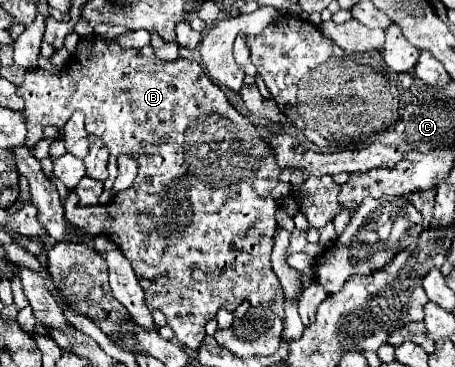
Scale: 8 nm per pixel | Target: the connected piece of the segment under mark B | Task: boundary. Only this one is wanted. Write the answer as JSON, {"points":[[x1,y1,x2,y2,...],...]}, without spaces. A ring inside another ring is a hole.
{"points":[[91,36,91,38,83,38,77,46,77,52,73,54,73,59,70,65,61,72,61,74,53,74,53,72,45,72,41,68,37,70,29,70,25,74,25,82,17,86,17,92,21,94,21,98,25,100,25,116,29,116,29,142,27,146,35,146,41,138,43,138,43,126,57,126,57,128,63,128,65,122,69,120,69,116,75,112,75,110,81,110,87,118,87,132,89,134,95,134,99,136,105,146,109,148,111,154,119,156,119,154,129,154,129,156,135,156,135,160,139,162,139,174,135,178,135,184,129,188,129,194,115,194,113,196,113,202,107,204,107,206,100,206,100,204,93,206,81,206,79,204,78,196,70,191,64,202,64,214,65,218,89,232,91,236,99,236,99,234,107,234,111,236,111,240,119,246,119,250,129,258,135,274,137,274,137,280,145,292,145,302,151,310,159,308,165,316,167,316,167,322,169,326,173,328,179,344,183,348,189,348,189,350,197,350,201,340,205,338,205,332,203,332,203,324,209,320,209,318,215,318,217,310,221,306,225,306,227,310,233,310,237,308,239,300,247,300,251,306,263,306,263,308,269,308,273,314,277,314,281,320,285,318,283,316,283,302,285,298,281,296,281,284,275,276,275,272,271,270,271,248,273,248,273,234,277,230,277,220,275,220,275,212,279,210,279,202,271,196,271,190,275,188,275,184,279,182,279,174,281,174,281,168,277,166,275,162,275,154,271,150,271,146,265,142,265,138,257,132,257,128,245,118,241,116,227,100,227,96,223,94,223,90,219,86,215,86,205,70,201,68,199,62,195,60,185,60,185,58,177,58,173,62,165,62,165,60,159,60,155,54,153,54,153,48,147,44,143,48,121,48,115,40,105,40,105,38,97,38,97,36]]}

